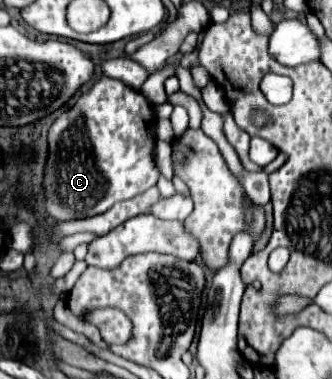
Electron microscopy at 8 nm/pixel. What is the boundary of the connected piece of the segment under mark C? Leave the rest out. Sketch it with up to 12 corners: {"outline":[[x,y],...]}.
{"outline":[[101,77],[49,129],[47,211],[83,219],[159,177],[155,111]]}

